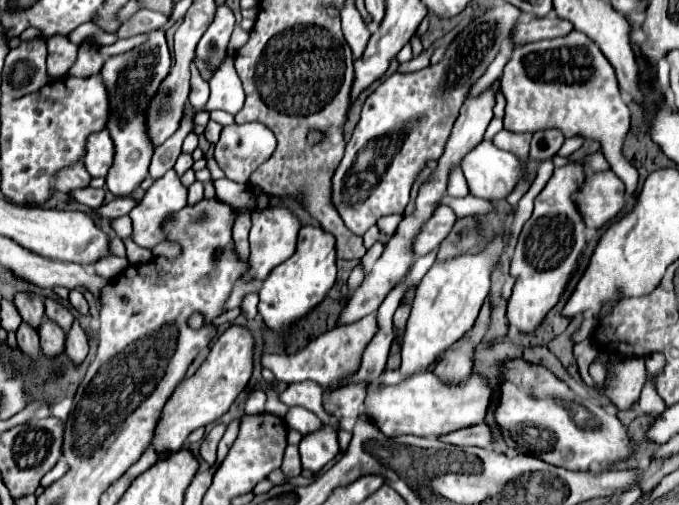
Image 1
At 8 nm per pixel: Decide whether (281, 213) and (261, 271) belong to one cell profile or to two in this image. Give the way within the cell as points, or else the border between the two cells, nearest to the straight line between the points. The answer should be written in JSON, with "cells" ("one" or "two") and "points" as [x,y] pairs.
{"cells":"one","points":[[277,232],[268,253],[263,269]]}

